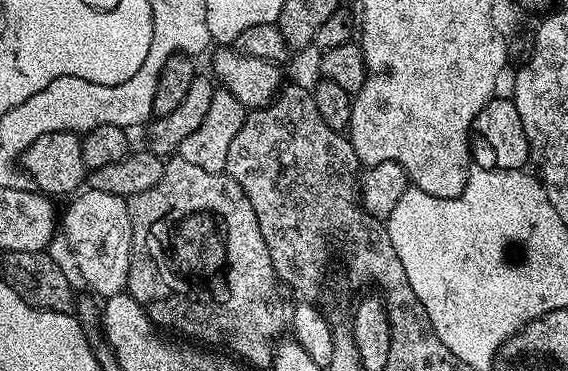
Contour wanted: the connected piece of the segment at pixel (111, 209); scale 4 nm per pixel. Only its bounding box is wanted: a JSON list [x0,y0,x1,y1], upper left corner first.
[63,188,133,300]

